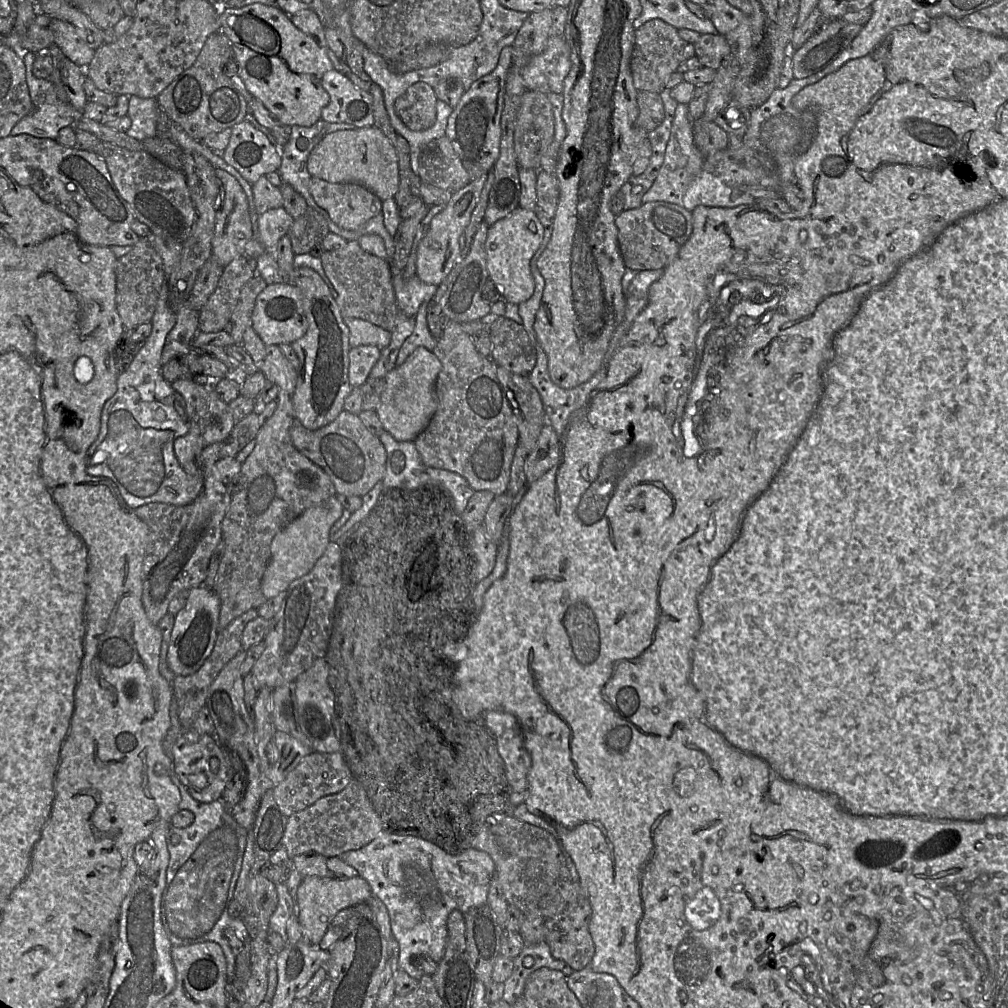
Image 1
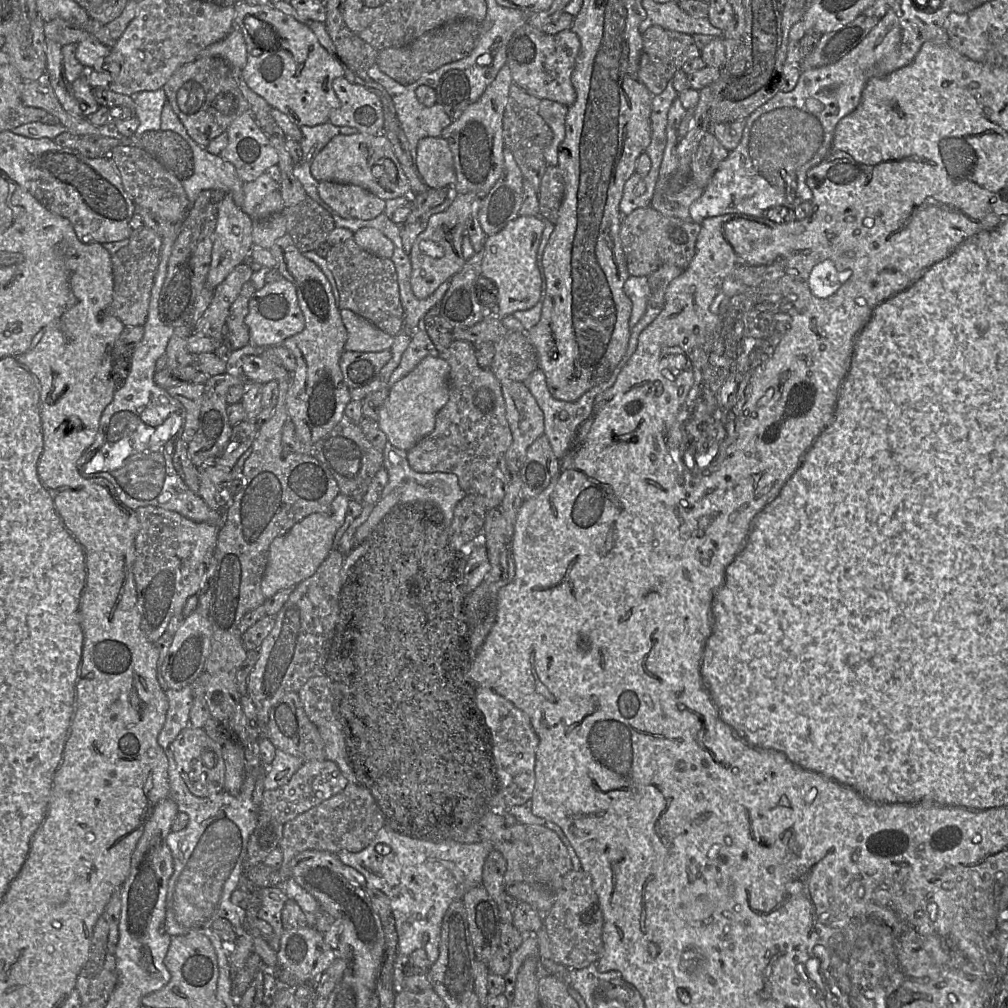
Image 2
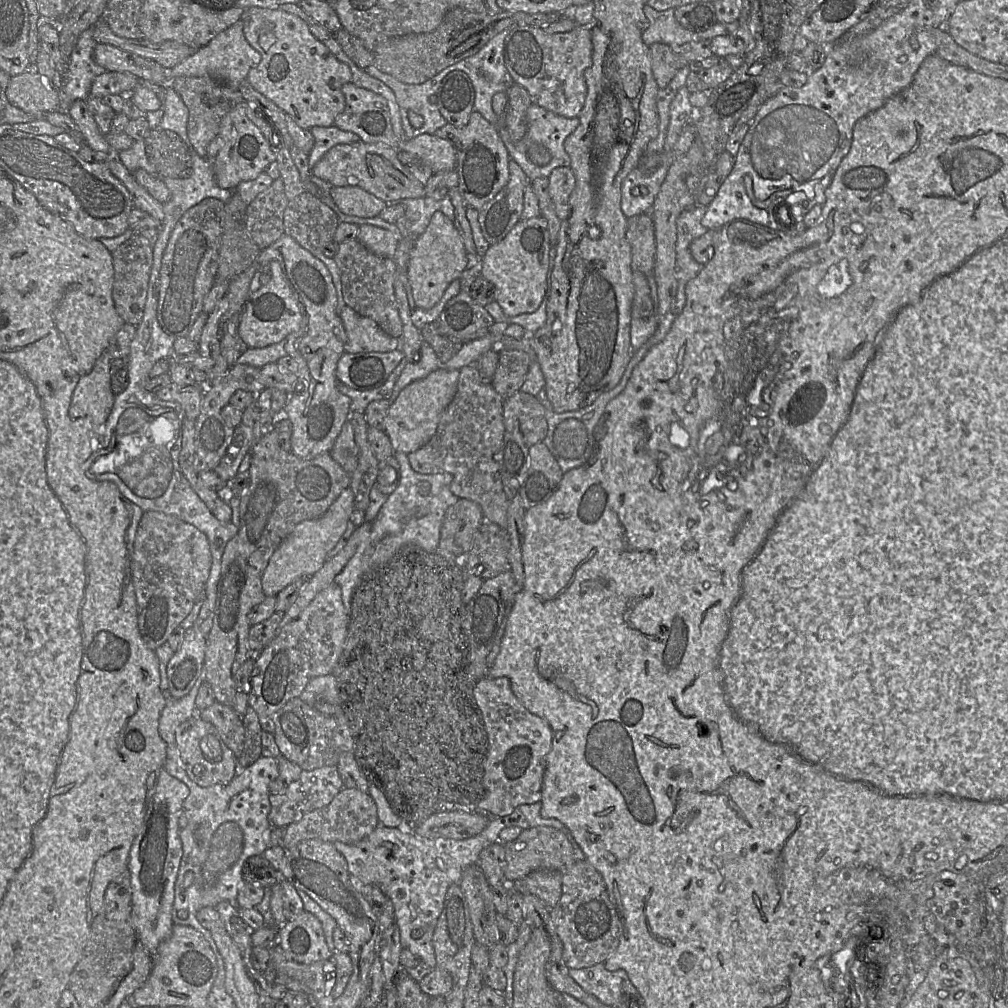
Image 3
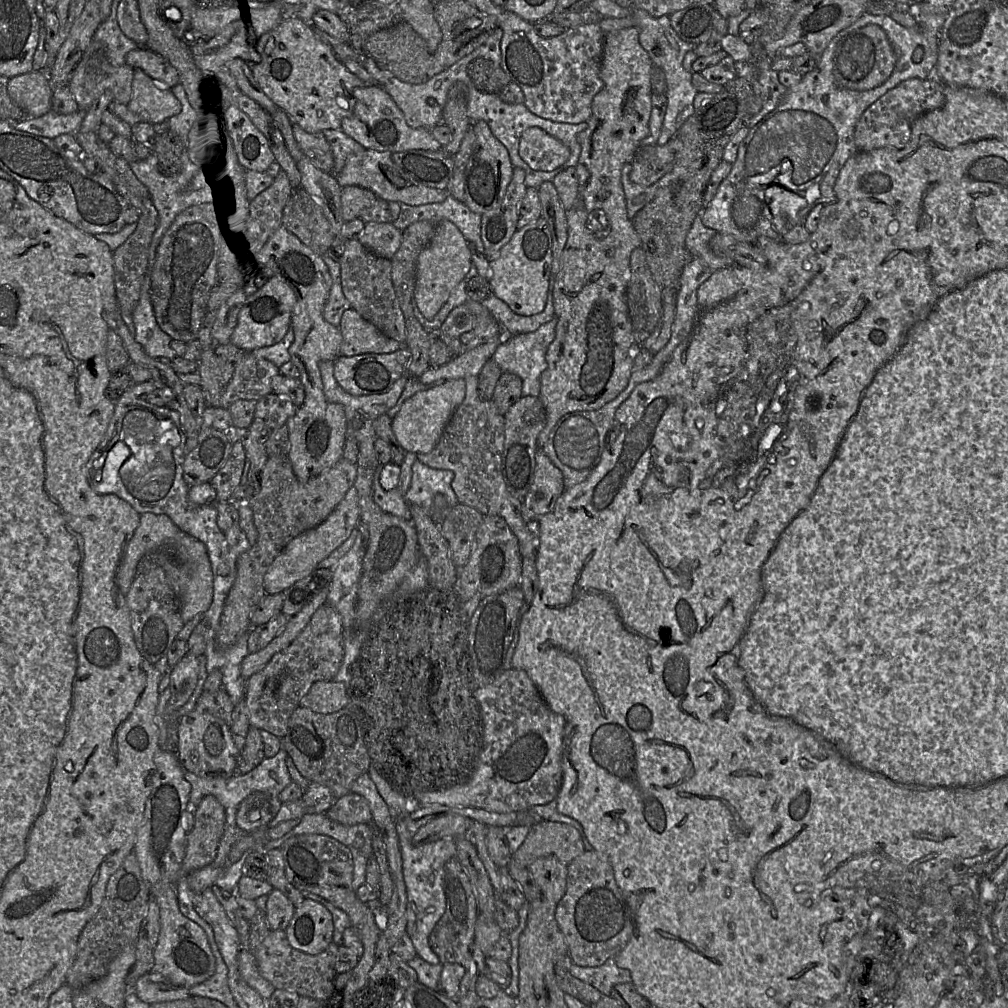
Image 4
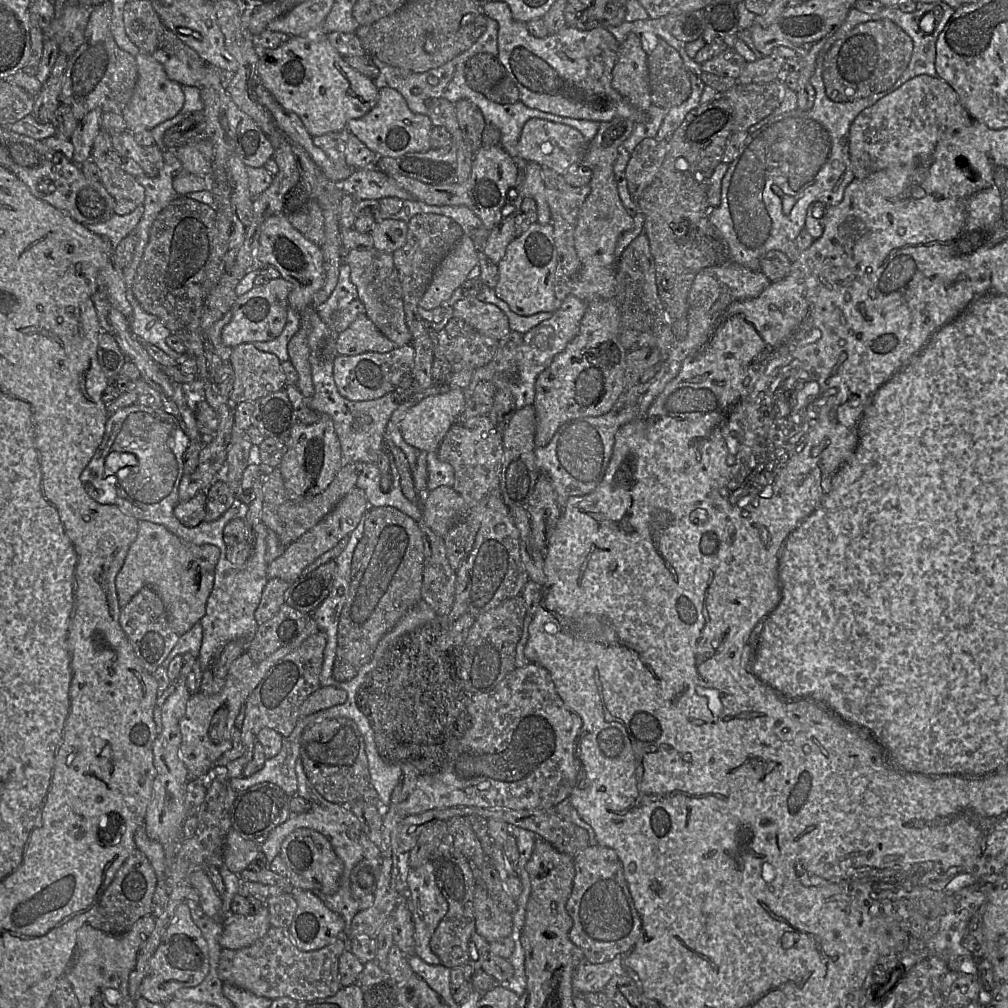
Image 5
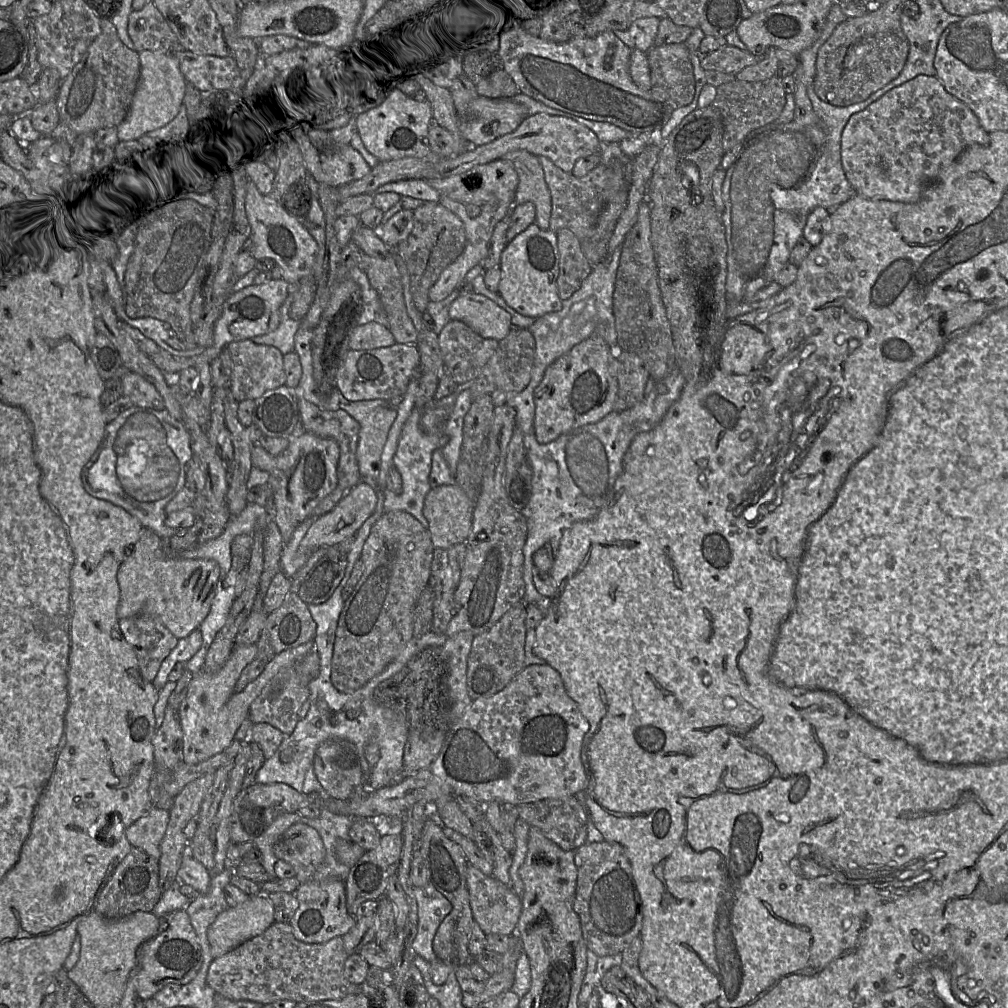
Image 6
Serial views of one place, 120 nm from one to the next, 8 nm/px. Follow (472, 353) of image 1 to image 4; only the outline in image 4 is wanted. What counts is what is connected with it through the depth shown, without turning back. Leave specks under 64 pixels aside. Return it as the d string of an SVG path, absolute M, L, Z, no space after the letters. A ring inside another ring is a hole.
M468 375L464 378L466 393L463 402L455 409L443 433L435 446L428 453L416 453L417 460L423 464L439 470L451 470L454 478L451 487L458 499L458 502L478 510L482 515L496 515L502 517L518 539L521 557L534 557L537 553L537 536L532 524L528 523L523 515L523 501L512 496L505 485L502 475L502 453L504 448L504 422L494 402L483 400L478 393L478 376Z

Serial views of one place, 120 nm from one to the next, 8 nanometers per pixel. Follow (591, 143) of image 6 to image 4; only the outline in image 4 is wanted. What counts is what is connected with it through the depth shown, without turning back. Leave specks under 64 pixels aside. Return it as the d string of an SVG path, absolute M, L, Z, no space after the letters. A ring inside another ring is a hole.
M529 127L521 136L519 154L532 169L552 171L565 164L570 150L542 128Z

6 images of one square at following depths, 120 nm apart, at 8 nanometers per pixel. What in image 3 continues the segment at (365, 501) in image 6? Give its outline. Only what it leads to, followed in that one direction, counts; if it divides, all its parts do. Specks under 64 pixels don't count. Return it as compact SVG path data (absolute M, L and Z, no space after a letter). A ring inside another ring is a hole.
M348 487L319 518L305 520L294 528L271 556L262 575L262 590L266 597L276 596L296 579L310 578L327 560L327 554L336 546L347 529L354 506L354 495Z

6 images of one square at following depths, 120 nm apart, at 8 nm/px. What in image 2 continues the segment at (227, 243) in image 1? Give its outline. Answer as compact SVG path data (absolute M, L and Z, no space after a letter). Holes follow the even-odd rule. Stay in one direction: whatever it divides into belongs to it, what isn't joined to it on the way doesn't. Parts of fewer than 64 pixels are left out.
M226 194L218 210L217 226L213 236L212 259L206 286L215 290L236 266L249 259L253 243L253 220L238 207L231 194Z

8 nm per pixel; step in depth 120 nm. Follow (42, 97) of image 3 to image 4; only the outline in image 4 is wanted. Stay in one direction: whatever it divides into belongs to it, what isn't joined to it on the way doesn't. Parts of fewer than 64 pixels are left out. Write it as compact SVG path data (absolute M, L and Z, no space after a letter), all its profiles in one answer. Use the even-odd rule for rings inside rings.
M31 71L9 79L7 92L26 118L37 118L52 107L52 91L47 72Z

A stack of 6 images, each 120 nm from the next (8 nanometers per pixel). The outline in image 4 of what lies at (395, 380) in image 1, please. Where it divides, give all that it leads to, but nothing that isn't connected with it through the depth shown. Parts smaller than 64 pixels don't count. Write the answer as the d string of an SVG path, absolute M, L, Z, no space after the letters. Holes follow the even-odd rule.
M460 378L446 380L441 385L419 391L408 398L391 420L392 430L403 449L414 453L432 451L453 412L463 402L465 393L466 383Z

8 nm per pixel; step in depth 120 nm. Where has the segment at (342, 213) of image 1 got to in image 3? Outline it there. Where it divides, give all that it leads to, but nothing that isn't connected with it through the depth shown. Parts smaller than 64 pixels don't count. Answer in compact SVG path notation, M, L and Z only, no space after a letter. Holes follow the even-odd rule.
M359 186L332 187L330 196L341 212L360 218L376 217L388 204Z

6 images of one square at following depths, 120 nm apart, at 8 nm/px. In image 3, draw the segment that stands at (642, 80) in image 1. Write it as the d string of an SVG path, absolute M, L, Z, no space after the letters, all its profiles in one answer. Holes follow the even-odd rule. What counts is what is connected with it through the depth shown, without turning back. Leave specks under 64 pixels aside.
M711 40L691 41L682 45L657 42L650 45L649 50L652 74L659 89L665 88L684 66L713 55Z

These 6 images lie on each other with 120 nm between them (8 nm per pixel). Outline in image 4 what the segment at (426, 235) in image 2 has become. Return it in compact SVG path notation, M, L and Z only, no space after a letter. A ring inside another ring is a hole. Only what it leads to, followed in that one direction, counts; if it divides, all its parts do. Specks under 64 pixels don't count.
M442 219L427 247L420 253L416 266L414 298L421 313L432 319L446 303L455 287L466 278L472 264L468 241L459 228Z

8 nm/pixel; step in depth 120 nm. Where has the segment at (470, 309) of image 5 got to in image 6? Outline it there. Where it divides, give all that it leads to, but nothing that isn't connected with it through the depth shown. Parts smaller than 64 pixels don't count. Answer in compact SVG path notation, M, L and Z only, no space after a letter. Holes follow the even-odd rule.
M476 293L458 296L450 305L449 317L469 326L486 339L504 339L511 328L510 314L491 299Z

